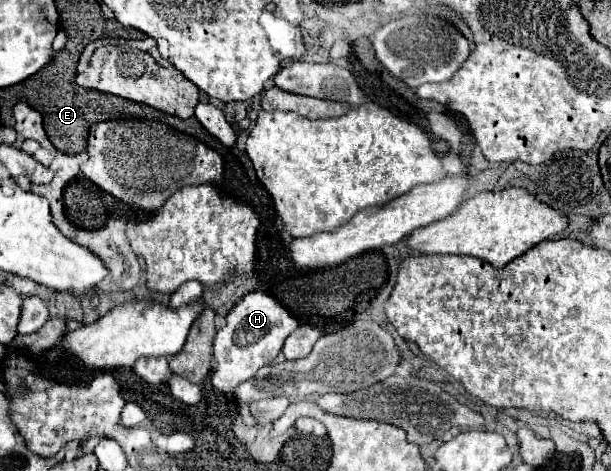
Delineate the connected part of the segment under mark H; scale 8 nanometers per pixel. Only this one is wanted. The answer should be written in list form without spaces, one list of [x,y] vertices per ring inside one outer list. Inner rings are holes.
[[[263,291],[247,293],[235,307],[227,313],[227,323],[217,331],[213,343],[213,355],[217,359],[217,369],[211,375],[211,383],[221,393],[233,393],[243,381],[253,379],[255,373],[269,365],[283,349],[285,339],[299,327],[299,321],[287,313],[273,297]]]

